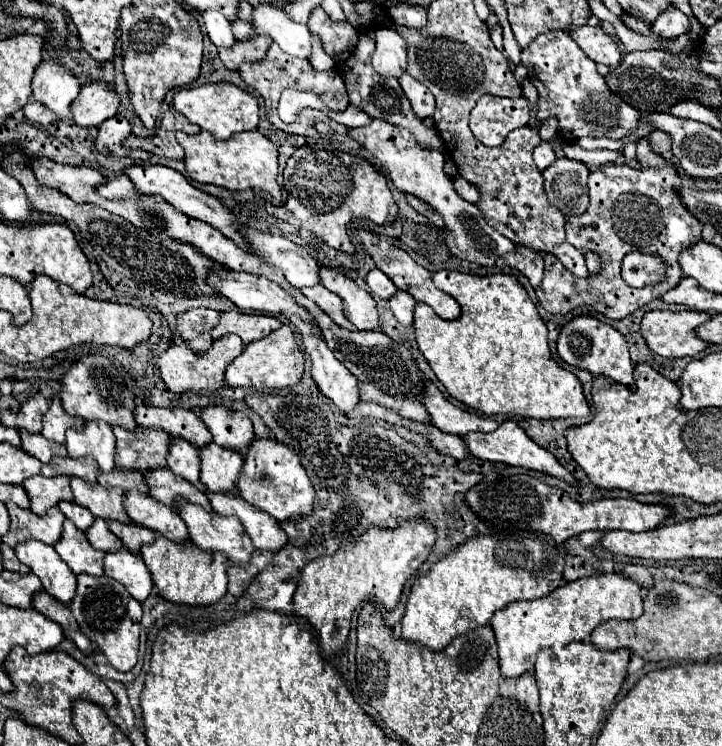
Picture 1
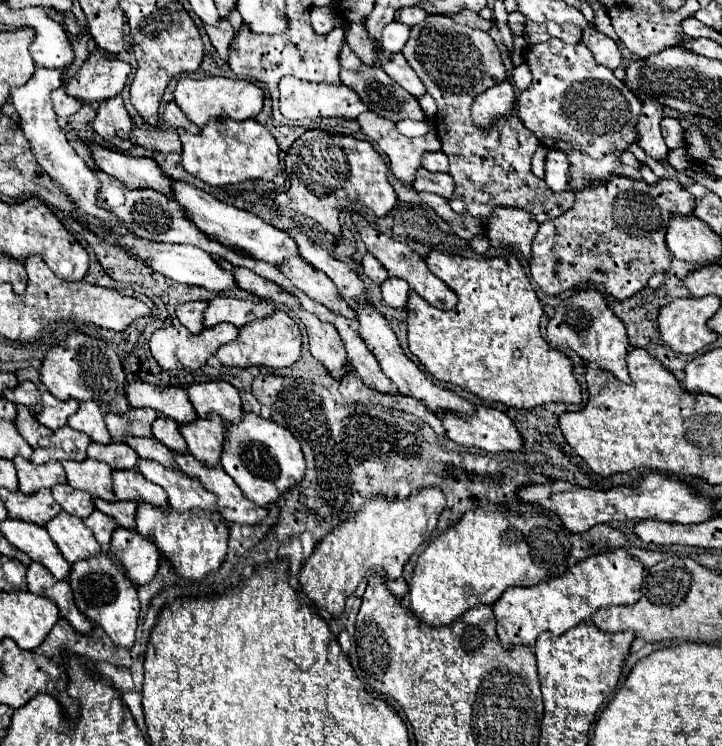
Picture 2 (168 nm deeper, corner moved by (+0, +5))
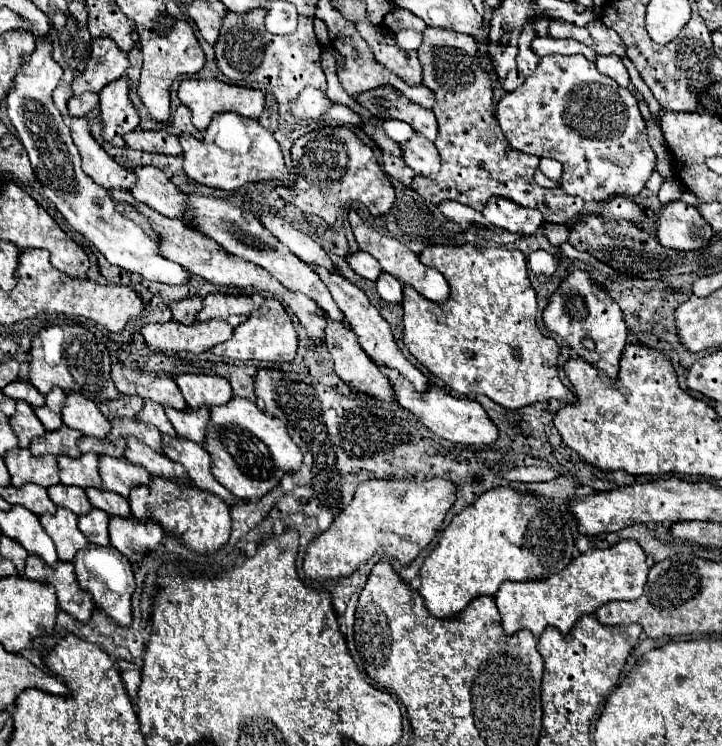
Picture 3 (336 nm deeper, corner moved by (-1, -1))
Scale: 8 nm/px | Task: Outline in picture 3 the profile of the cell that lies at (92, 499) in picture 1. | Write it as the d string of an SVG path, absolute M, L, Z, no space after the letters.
M84 454L76 460L66 458L66 456L58 456L58 466L60 466L62 484L102 490L102 480L100 480L100 474L98 474L98 456L96 454Z

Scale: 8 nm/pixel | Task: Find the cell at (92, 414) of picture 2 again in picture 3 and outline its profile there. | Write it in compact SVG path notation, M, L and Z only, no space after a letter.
M82 394L66 396L66 404L62 408L62 420L68 428L74 428L84 436L102 440L110 432L110 420L102 416L102 412L92 400L82 398Z

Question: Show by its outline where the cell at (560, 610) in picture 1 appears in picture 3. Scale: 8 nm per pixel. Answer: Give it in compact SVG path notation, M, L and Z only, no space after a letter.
M622 540L606 550L590 550L574 558L562 574L552 574L546 580L534 582L504 582L496 594L496 606L502 618L506 636L514 636L520 630L530 630L534 638L540 638L546 626L558 628L568 634L572 626L586 614L594 614L602 604L612 600L638 600L646 584L648 564L646 554L634 540Z

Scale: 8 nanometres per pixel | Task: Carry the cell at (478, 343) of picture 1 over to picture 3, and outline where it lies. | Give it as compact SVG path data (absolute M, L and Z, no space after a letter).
M432 246L420 254L424 266L444 274L450 284L450 300L442 304L428 302L410 286L404 286L404 344L410 354L434 376L442 378L458 394L484 394L508 410L518 410L544 400L572 402L574 394L558 376L560 346L536 328L536 294L528 280L526 256L520 250L466 246Z

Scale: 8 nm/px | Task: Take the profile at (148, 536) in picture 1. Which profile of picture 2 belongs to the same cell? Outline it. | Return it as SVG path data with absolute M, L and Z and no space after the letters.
M95 498L95 506L97 510L101 510L103 514L111 516L117 520L119 526L123 528L129 528L129 530L135 530L135 510L137 510L137 502L133 500L115 500L115 502L107 502L107 500L97 500Z

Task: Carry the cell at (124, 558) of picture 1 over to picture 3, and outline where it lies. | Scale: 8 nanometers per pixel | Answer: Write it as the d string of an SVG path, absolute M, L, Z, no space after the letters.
M112 518L108 530L110 544L130 562L142 562L144 556L154 550L164 536L156 522L142 524L136 518Z

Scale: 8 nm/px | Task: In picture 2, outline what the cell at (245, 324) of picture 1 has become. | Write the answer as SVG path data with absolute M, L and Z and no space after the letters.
M217 296L209 300L209 306L203 316L203 324L217 326L221 322L229 322L237 328L263 318L271 316L275 312L275 302L271 300L261 300L261 302L249 302L249 300L239 300L239 298L227 298L227 296Z

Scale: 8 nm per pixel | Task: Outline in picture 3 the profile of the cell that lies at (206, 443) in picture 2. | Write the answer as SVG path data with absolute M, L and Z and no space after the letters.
M166 408L166 414L168 414L168 420L172 422L172 426L180 438L192 440L196 444L204 444L206 426L210 422L210 410L208 408L202 408L202 410L190 410L188 408L184 412L178 412L174 408Z

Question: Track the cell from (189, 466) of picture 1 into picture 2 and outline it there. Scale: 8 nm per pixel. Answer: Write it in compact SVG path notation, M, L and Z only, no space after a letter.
M157 416L151 432L157 440L161 440L173 452L181 452L181 454L187 452L187 444L185 444L185 440L179 432L179 424L175 420L169 420L167 416Z

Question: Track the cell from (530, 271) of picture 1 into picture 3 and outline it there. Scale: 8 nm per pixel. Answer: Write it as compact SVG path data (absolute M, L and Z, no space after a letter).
M492 198L486 204L486 210L482 210L482 214L490 224L522 236L532 236L544 222L538 210L522 208L510 200L498 200L498 198Z

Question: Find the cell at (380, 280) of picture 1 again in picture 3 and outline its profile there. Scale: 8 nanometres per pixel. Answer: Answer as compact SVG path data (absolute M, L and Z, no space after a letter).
M362 250L356 252L356 254L352 254L352 256L348 256L346 260L348 260L350 268L352 268L356 274L360 274L360 276L372 280L372 282L376 282L376 278L382 274L378 260L374 260L370 254L366 254L366 252L362 252Z

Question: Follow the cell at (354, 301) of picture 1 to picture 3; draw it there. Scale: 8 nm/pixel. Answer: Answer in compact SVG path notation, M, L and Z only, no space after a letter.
M262 214L260 222L268 232L272 232L292 254L296 254L300 260L304 260L310 266L324 266L330 272L336 272L332 260L326 256L326 252L304 232L296 230L282 218L276 218L272 214Z

